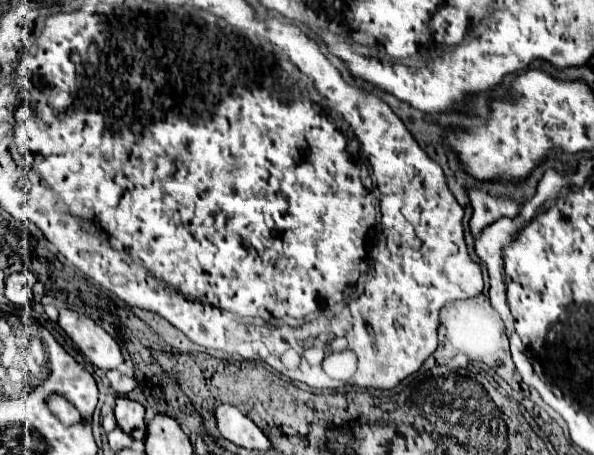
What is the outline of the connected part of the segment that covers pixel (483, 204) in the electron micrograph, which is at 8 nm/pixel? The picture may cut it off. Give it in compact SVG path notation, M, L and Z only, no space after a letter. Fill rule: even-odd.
M471 189L469 199L473 205L473 217L471 217L473 235L479 235L483 227L497 221L499 217L515 217L523 205L521 201L507 199L507 197L495 197L481 189Z

